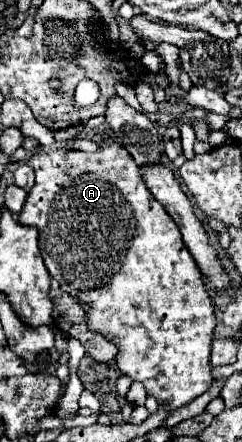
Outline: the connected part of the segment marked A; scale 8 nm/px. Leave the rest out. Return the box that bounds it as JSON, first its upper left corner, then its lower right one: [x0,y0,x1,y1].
[18,143,216,409]

